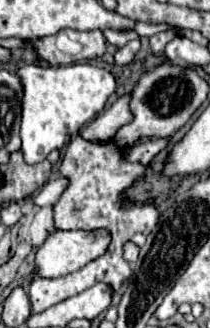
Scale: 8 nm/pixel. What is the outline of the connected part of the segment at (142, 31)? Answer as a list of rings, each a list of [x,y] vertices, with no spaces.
[[[137,23],[137,25],[135,25],[135,31],[137,31],[141,37],[151,37],[151,35],[155,35],[155,33],[161,33],[163,29],[175,29],[175,27],[171,27],[171,25],[167,25],[167,23],[157,23],[157,25]]]

